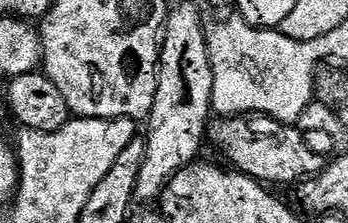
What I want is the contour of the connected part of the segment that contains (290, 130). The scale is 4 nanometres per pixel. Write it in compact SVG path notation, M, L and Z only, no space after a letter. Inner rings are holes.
M238 115L210 120L207 126L207 141L230 161L228 164L234 170L270 186L296 186L308 178L316 177L325 170L327 164L326 158L309 146L306 134L300 128L277 121L274 117Z

